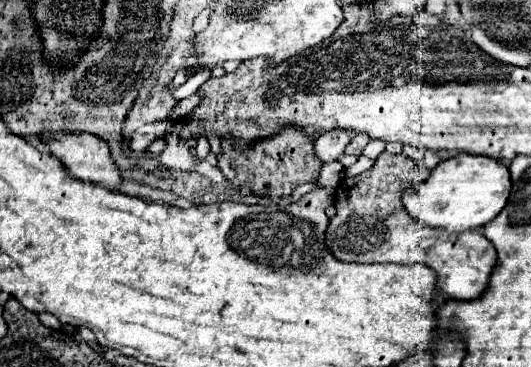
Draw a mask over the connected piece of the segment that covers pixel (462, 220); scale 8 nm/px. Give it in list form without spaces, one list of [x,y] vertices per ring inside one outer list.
[[[456,155],[434,167],[424,183],[402,193],[402,203],[422,223],[432,229],[462,233],[492,221],[510,195],[510,171],[504,163],[482,155]]]

